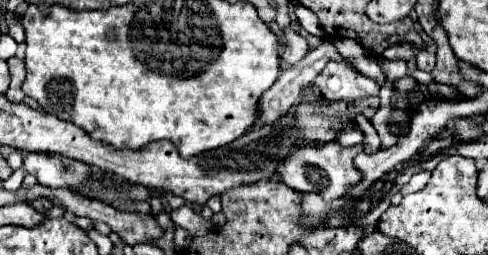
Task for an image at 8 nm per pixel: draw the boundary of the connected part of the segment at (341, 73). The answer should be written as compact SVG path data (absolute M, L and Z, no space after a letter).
M331 61L317 75L315 85L325 99L357 99L379 95L377 81L361 75L345 61Z

